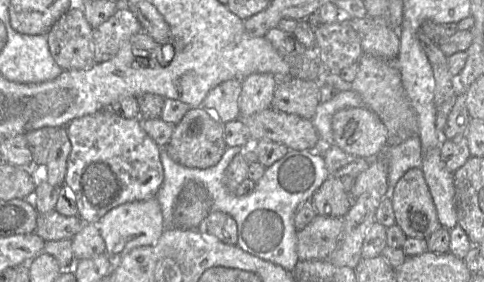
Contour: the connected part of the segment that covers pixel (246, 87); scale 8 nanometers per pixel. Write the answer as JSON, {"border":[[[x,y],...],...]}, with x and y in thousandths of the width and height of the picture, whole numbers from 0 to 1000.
{"border":[[[523,259],[498,291],[496,415],[510,415],[560,379],[574,277],[560,259]]]}

